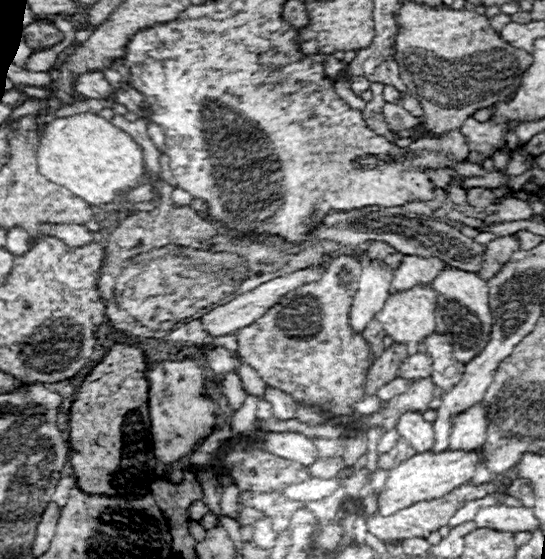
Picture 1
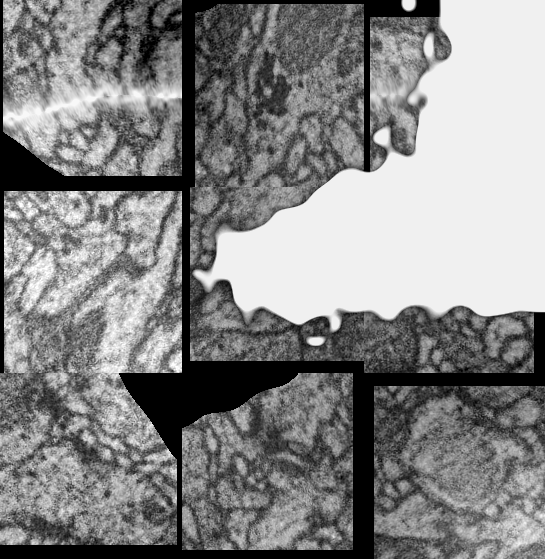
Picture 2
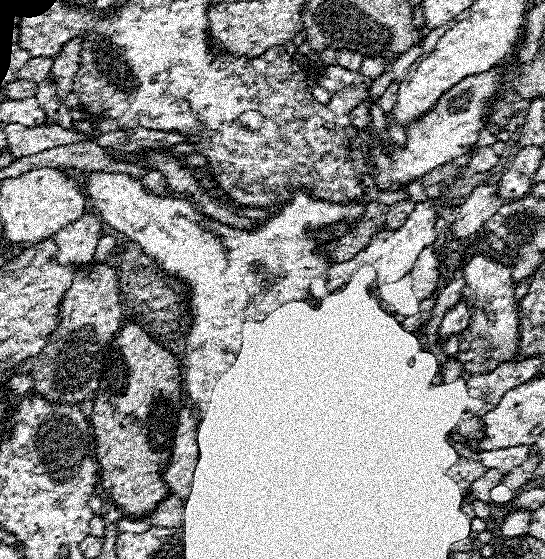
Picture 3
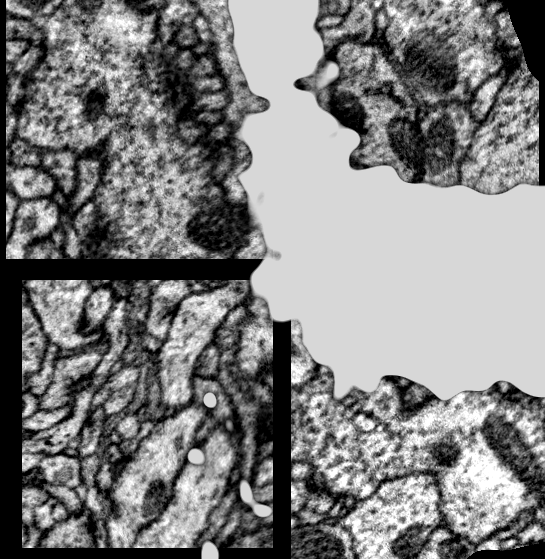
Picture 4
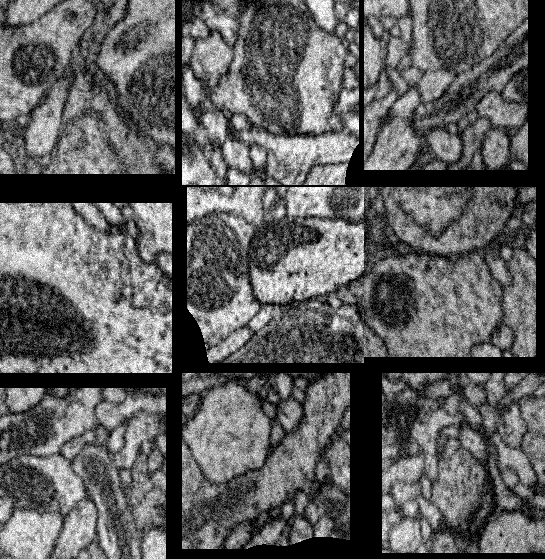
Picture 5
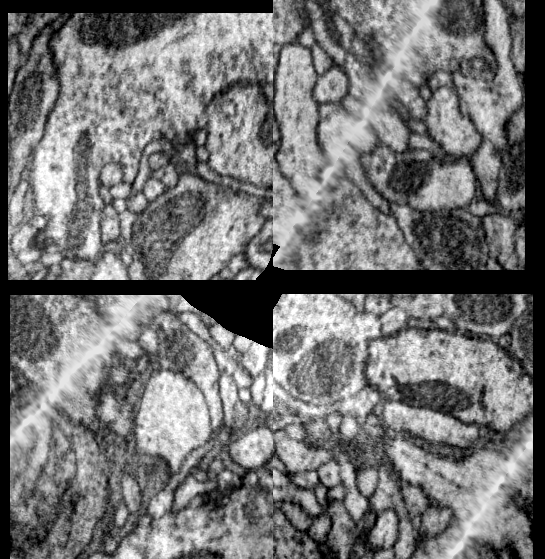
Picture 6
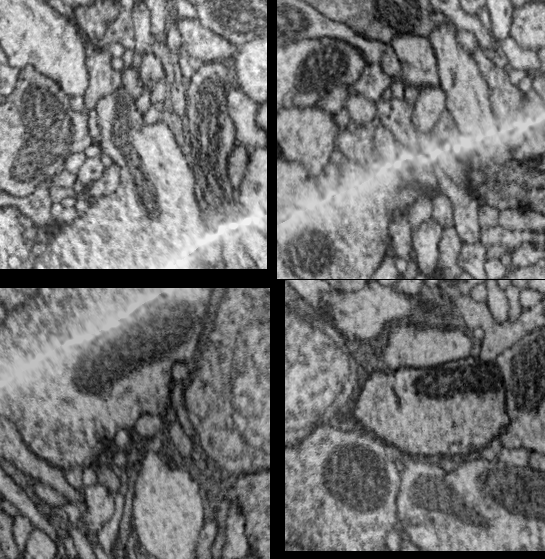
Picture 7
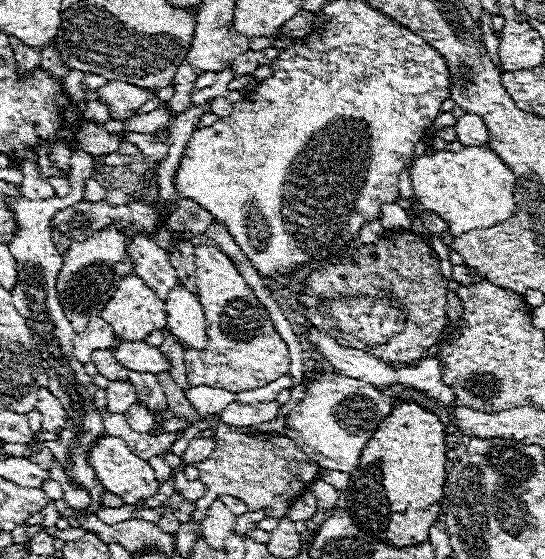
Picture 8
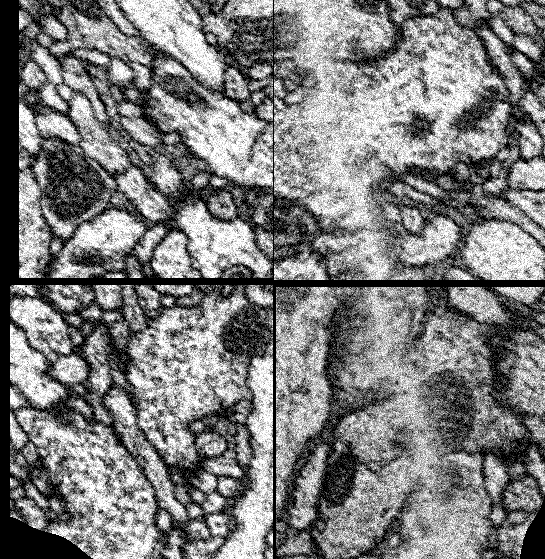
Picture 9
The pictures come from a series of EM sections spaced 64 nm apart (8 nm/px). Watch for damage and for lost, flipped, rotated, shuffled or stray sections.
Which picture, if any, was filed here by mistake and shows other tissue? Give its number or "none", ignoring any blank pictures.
2

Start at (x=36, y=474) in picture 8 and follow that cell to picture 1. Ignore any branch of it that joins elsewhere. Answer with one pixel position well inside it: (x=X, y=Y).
(x=509, y=520)

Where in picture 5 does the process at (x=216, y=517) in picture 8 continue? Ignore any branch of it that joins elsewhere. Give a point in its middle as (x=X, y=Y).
(x=409, y=470)

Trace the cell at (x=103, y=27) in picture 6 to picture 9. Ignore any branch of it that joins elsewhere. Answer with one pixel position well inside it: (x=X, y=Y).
(x=437, y=101)

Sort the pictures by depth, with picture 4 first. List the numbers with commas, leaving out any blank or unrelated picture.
4, 3, 9, 6, 7, 1, 5, 8

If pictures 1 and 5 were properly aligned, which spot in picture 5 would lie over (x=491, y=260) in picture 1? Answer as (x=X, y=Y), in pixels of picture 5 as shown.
(x=87, y=446)

